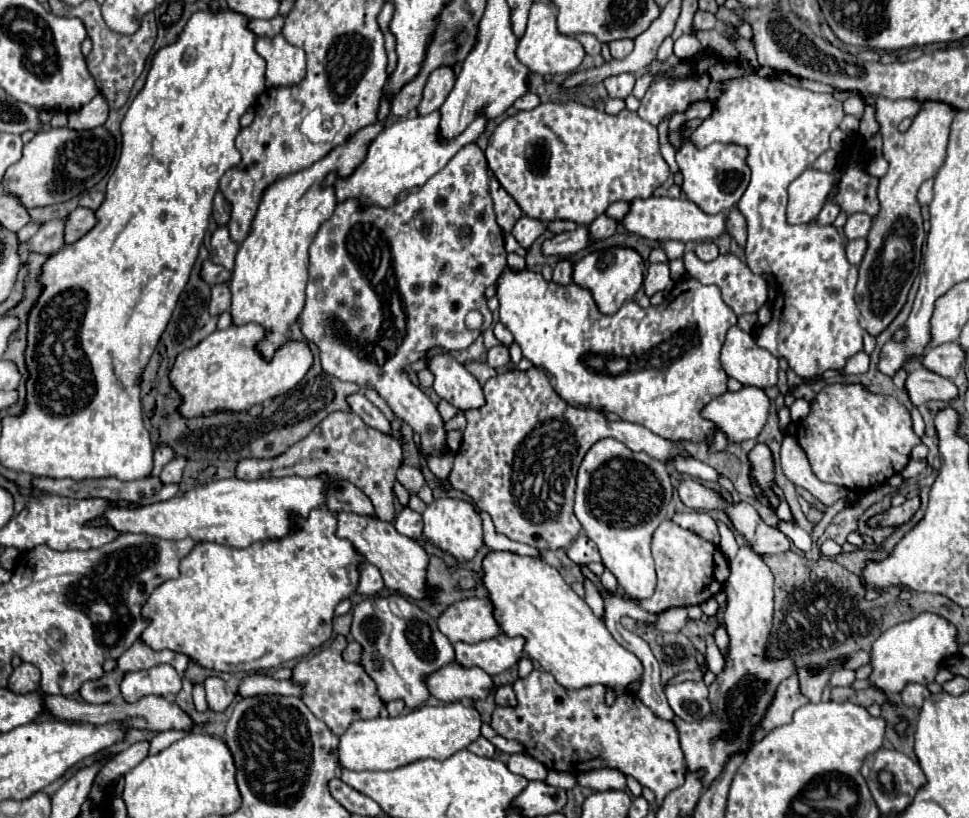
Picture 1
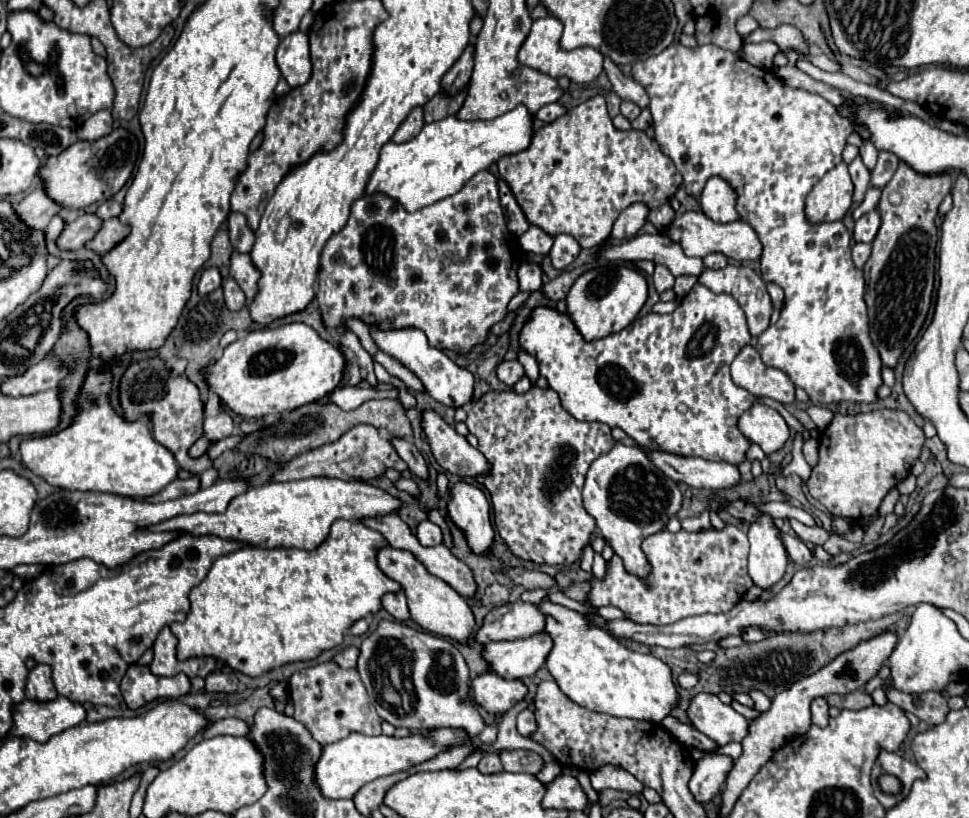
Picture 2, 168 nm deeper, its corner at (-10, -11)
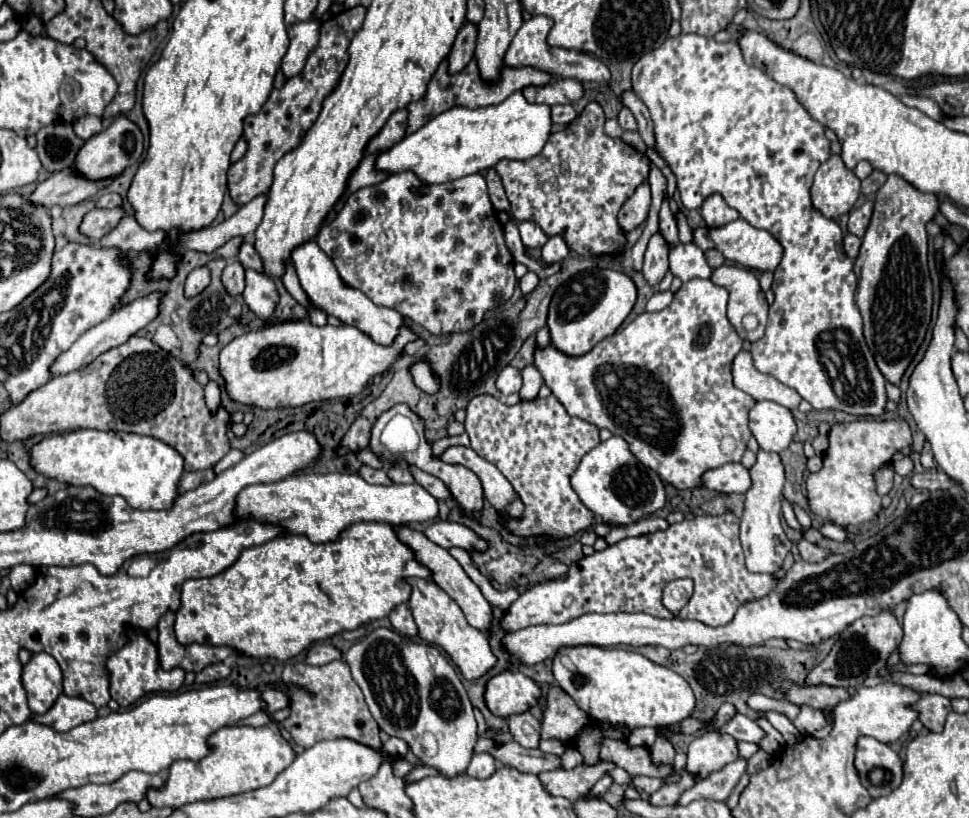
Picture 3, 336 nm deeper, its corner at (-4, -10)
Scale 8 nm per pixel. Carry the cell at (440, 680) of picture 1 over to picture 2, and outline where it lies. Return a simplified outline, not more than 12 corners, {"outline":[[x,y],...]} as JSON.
{"outline":[[496,672],[472,680],[470,694],[490,714],[524,700],[528,686]]}

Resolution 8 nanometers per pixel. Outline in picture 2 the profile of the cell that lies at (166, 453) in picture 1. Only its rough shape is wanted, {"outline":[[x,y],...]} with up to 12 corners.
{"outline":[[224,408],[206,418],[204,436],[190,448],[202,456],[212,440],[222,440],[236,430]]}

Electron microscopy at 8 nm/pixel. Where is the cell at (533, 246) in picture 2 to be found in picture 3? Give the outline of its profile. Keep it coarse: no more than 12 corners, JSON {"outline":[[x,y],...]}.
{"outline":[[534,221],[518,225],[524,247],[542,247],[548,237]]}

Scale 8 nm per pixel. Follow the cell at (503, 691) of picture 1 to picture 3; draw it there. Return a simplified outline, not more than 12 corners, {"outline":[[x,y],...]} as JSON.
{"outline":[[528,711],[508,717],[514,741],[540,743],[540,721]]}

